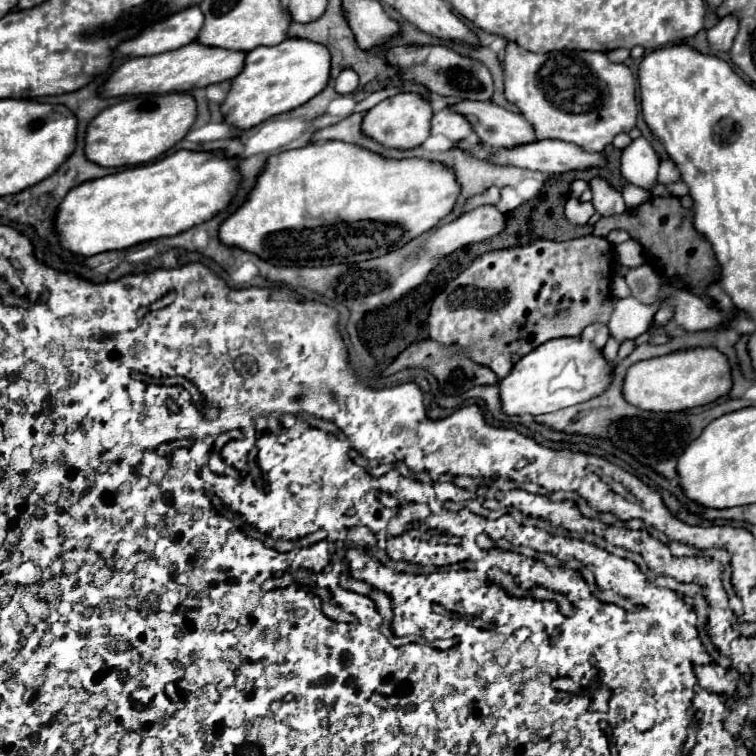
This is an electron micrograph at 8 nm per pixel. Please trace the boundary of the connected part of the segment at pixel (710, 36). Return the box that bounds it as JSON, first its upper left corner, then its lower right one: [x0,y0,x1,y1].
[707,16,737,52]

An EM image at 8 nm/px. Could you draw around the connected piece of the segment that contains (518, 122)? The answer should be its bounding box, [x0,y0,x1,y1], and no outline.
[449,100,535,148]

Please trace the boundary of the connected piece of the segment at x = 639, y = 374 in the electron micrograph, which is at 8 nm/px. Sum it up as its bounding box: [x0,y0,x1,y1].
[623,348,731,412]

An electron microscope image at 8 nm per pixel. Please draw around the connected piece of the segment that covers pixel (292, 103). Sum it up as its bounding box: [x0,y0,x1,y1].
[221,38,329,130]

